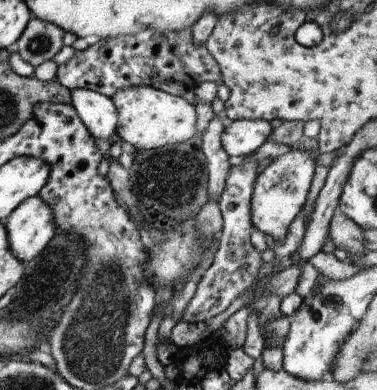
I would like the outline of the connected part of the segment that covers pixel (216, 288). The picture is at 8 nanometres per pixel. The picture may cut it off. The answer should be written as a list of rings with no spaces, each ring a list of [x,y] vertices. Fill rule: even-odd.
[[[246,160],[240,162],[240,164],[230,166],[224,190],[217,200],[223,220],[221,231],[218,232],[219,244],[217,250],[214,253],[212,263],[198,280],[194,294],[183,309],[182,316],[176,321],[197,323],[208,320],[222,312],[238,294],[250,290],[250,284],[254,282],[256,272],[262,264],[260,254],[252,249],[249,242],[250,233],[254,229],[249,219],[249,204],[251,203],[254,181],[262,164],[260,161]]]

